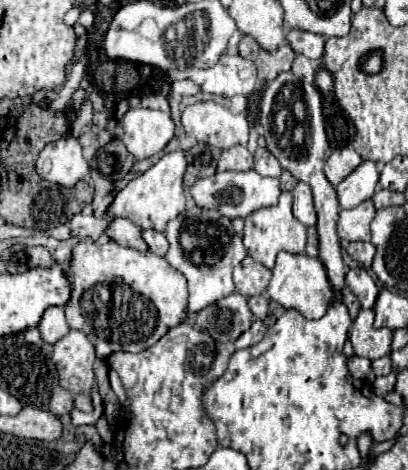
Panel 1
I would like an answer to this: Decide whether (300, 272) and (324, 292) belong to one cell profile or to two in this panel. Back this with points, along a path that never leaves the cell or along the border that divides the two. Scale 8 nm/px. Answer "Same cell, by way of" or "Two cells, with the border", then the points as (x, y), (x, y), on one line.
Same cell, by way of (318, 275)

